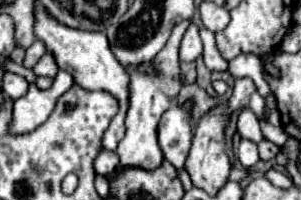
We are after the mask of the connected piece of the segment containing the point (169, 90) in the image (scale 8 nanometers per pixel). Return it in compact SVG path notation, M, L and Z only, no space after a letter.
M181 21L173 27L165 47L155 55L151 65L155 67L155 73L147 71L131 71L129 77L129 109L127 109L127 133L123 141L117 147L121 169L125 167L143 167L143 169L157 169L163 161L163 153L157 143L157 125L161 115L173 105L173 101L179 95L181 89L181 67L179 67L179 43L183 33L187 31L189 21Z

